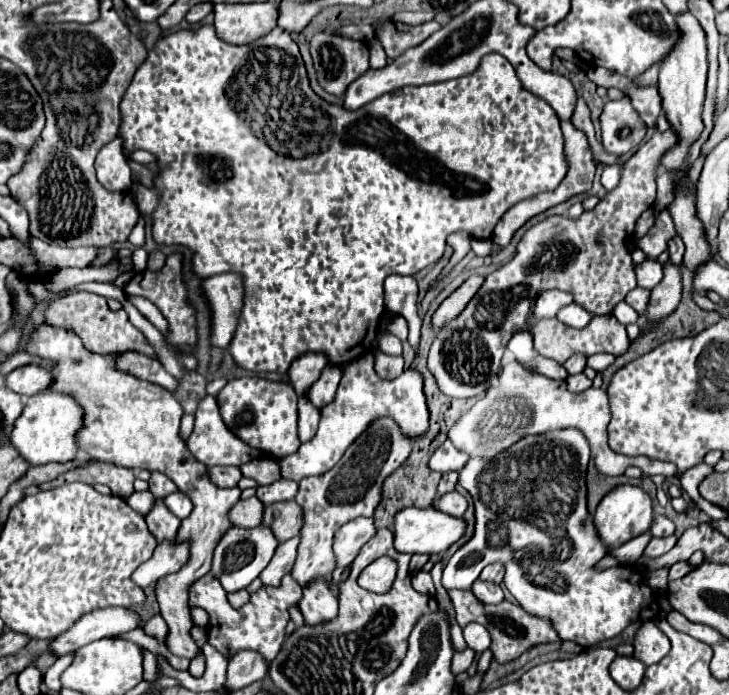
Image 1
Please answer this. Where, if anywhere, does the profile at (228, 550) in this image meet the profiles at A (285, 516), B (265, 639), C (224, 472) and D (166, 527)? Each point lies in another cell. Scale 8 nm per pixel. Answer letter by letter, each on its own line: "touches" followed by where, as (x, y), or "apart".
A: touches (271, 531)
B: touches (217, 582)
C: apart
D: apart

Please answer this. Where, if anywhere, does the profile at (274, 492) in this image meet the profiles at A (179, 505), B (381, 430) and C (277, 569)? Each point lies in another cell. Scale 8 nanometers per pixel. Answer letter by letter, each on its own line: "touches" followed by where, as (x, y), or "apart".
A: apart
B: touches (297, 490)
C: apart

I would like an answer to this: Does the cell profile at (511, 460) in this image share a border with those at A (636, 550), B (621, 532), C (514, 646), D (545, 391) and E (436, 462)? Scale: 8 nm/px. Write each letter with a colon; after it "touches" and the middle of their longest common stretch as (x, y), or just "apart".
A: touches (626, 564)
B: touches (597, 534)
C: touches (541, 619)
D: touches (540, 434)
E: touches (464, 465)

